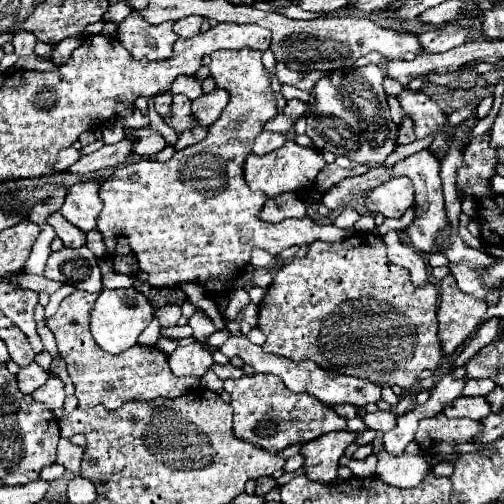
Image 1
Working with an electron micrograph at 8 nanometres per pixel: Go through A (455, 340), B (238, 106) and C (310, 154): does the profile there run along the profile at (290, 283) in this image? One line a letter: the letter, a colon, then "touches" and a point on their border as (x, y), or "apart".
A: touches (436, 322)
B: touches (331, 241)
C: apart

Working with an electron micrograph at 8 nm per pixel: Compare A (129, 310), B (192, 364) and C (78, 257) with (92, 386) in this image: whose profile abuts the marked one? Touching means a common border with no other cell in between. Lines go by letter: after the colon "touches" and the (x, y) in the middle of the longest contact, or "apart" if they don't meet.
A: touches (95, 339)
B: touches (176, 374)
C: touches (87, 291)

